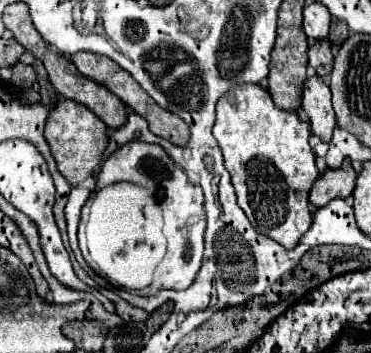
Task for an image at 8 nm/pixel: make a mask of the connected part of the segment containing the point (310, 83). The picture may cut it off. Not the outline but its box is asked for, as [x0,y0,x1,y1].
[303,75,335,143]

